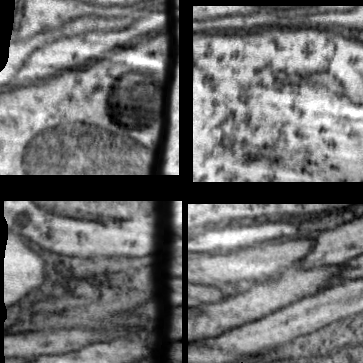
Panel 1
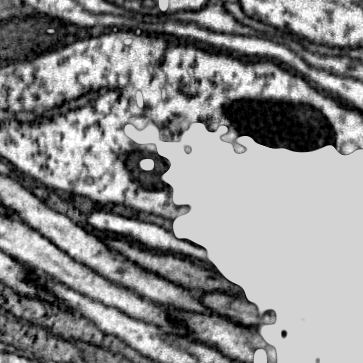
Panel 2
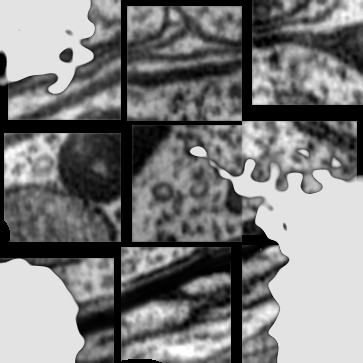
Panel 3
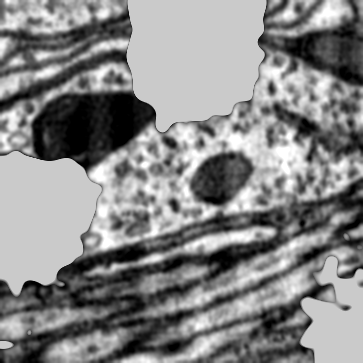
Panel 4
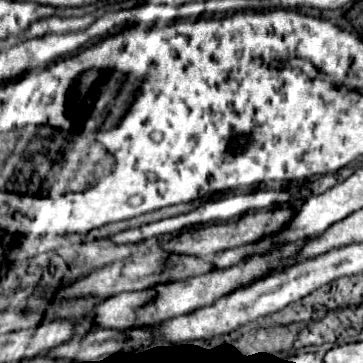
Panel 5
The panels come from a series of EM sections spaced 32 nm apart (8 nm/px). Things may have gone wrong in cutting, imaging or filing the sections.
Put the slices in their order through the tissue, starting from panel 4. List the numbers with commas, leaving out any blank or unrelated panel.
4, 2, 3, 5, 1

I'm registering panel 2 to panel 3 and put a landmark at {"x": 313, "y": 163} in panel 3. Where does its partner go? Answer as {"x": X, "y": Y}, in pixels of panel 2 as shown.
{"x": 69, "y": 136}

